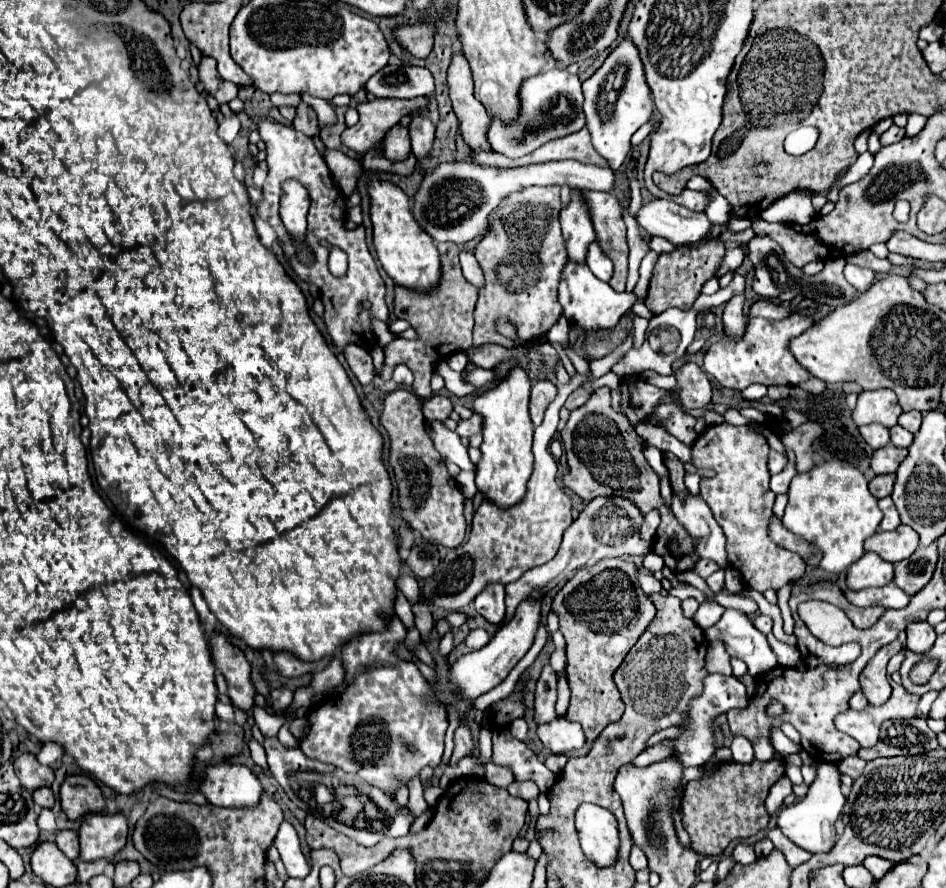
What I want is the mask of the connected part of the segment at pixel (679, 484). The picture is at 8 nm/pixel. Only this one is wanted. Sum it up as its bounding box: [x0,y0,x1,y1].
[664,452,686,496]

